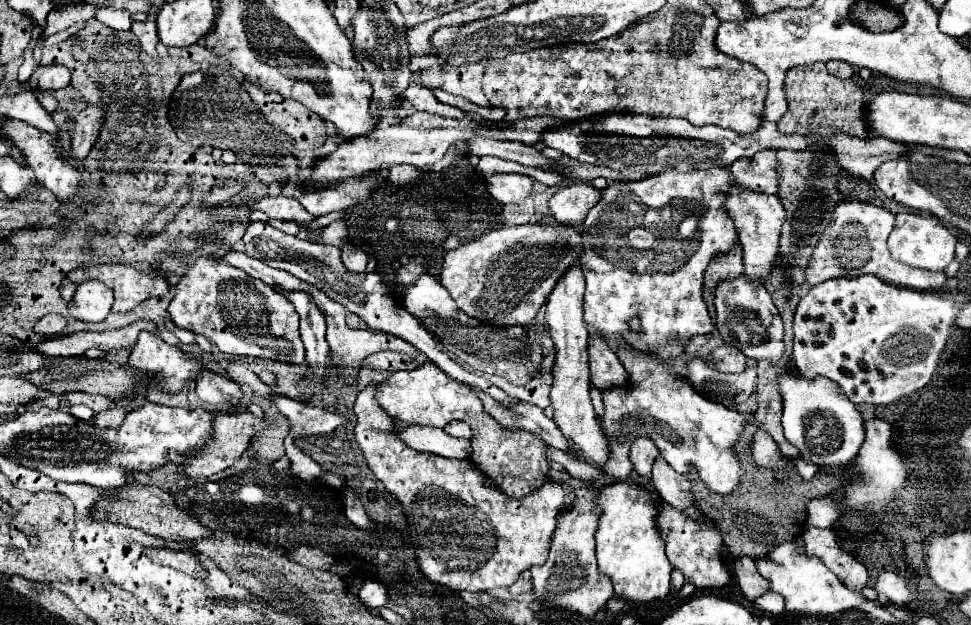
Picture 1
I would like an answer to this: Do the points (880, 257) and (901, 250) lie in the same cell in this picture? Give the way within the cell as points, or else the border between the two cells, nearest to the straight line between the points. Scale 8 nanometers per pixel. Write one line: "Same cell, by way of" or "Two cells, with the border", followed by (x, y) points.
Two cells, with the border (895, 216), (895, 225), (888, 237), (888, 247), (892, 257), (906, 265), (935, 272), (944, 272)

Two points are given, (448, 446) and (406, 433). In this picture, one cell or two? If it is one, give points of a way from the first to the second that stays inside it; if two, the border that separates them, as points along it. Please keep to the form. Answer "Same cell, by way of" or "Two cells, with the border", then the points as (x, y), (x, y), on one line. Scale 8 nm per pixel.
Same cell, by way of (427, 437)

